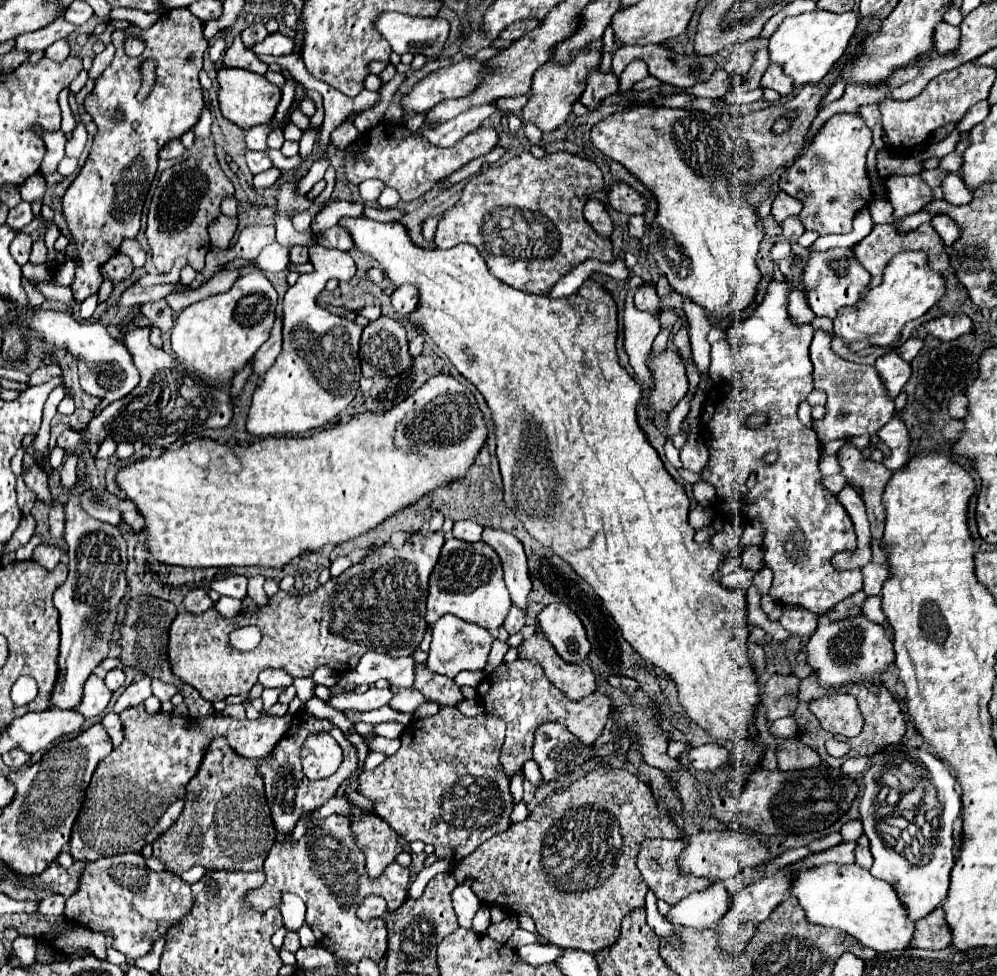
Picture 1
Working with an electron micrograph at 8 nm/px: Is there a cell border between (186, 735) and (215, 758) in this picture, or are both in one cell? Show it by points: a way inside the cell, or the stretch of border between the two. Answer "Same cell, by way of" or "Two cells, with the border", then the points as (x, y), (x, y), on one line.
Two cells, with the border (187, 786), (197, 775), (197, 772), (199, 772), (203, 758), (211, 742), (216, 737), (226, 738), (228, 745), (239, 756), (255, 759)

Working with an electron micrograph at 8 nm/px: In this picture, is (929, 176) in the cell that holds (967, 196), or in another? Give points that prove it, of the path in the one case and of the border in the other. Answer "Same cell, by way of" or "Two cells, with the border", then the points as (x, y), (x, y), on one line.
Two cells, with the border (941, 187), (944, 177), (947, 177), (950, 173)

